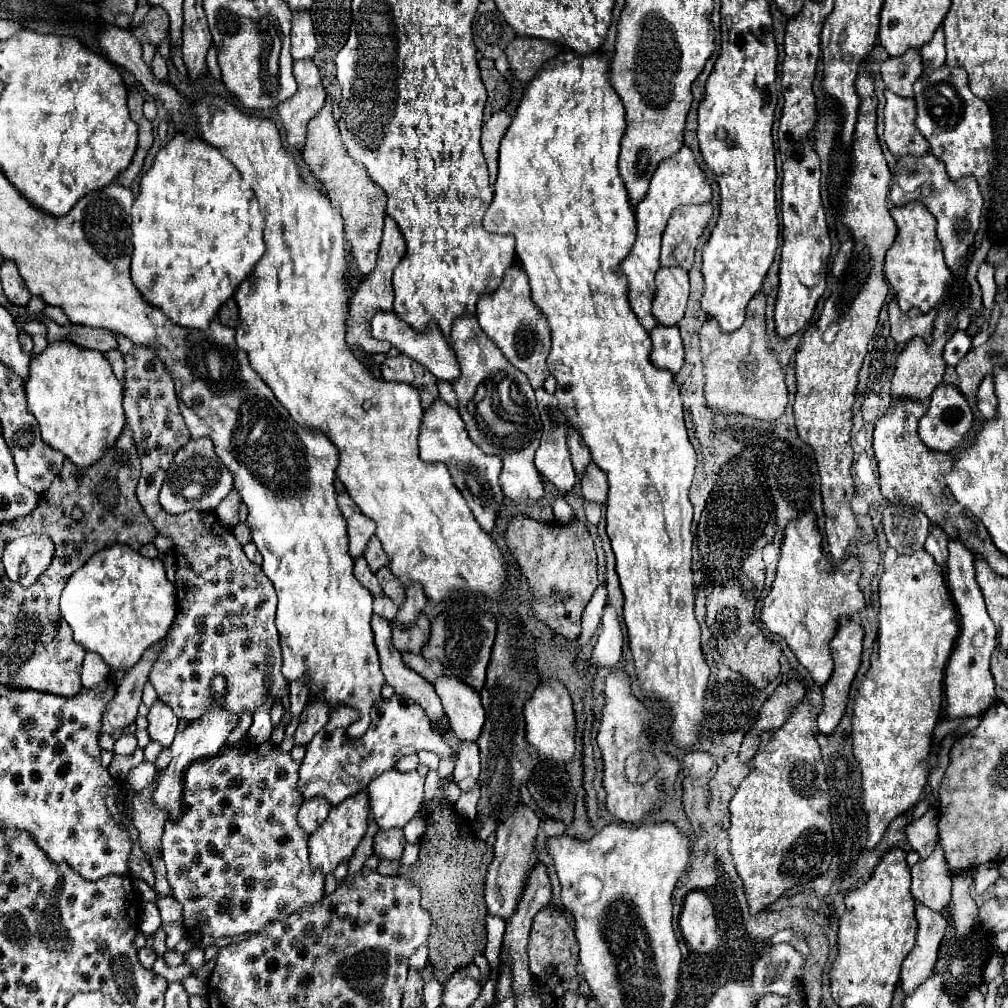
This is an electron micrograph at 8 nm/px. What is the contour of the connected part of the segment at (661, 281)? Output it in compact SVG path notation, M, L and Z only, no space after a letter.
M661 267L655 275L655 297L653 297L653 313L657 323L661 325L677 325L685 313L687 307L687 299L689 299L689 277L687 271L681 267Z

